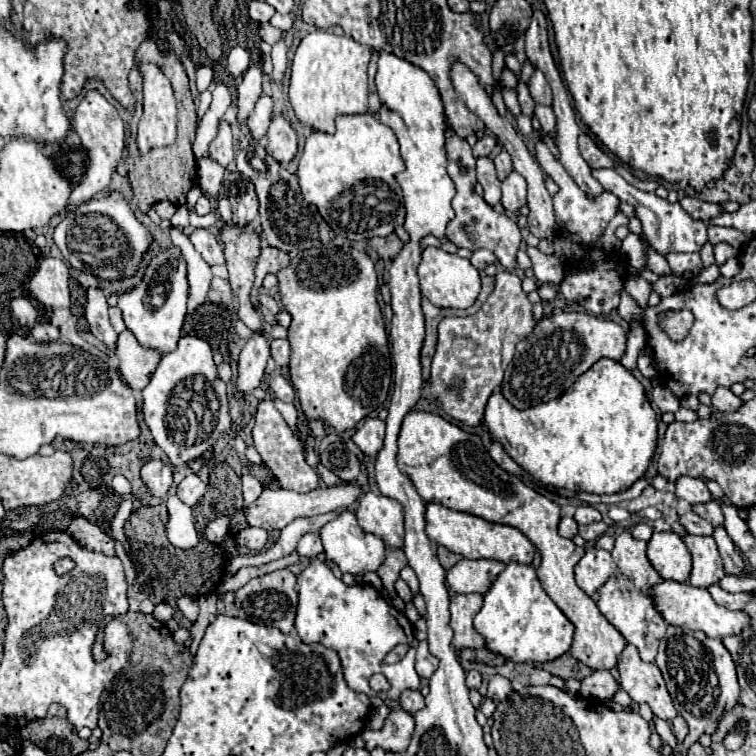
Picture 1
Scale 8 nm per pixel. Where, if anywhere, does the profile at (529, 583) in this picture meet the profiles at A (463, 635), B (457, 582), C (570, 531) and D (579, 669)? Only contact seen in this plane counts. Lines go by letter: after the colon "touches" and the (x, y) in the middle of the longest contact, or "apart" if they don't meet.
A: touches (474, 627)
B: touches (493, 578)
C: apart
D: touches (553, 659)

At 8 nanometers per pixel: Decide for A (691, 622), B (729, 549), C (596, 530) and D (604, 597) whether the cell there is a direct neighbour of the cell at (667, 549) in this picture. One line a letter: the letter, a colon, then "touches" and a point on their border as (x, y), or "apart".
A: touches (675, 580)
B: apart
C: apart
D: touches (652, 564)

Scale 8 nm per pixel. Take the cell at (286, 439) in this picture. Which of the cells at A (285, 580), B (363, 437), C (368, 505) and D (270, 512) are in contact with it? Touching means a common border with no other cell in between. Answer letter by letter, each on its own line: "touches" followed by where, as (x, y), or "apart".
A: apart
B: apart
C: apart
D: touches (298, 491)

